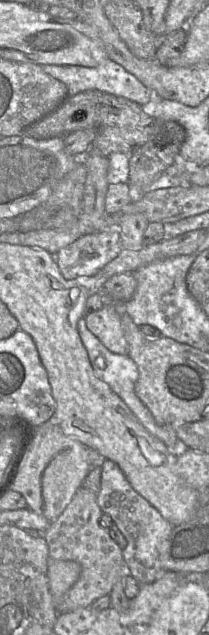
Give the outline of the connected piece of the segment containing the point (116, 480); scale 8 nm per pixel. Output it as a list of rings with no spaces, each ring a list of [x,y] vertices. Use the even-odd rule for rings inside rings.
[[[104,459],[101,467],[102,476],[100,490],[97,493],[97,504],[102,513],[111,517],[127,541],[127,546],[122,550],[126,572],[137,580],[139,587],[152,583],[161,574],[158,553],[161,544],[168,538],[173,526],[132,488],[115,462]]]

